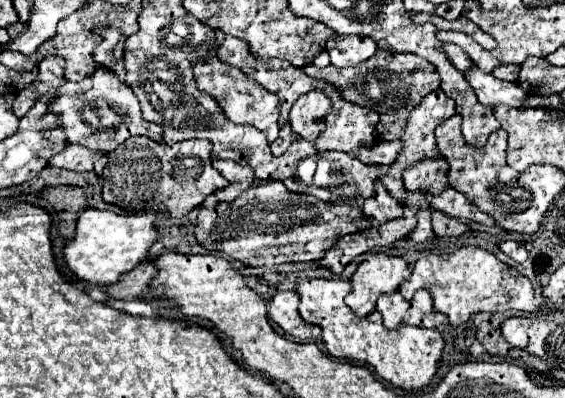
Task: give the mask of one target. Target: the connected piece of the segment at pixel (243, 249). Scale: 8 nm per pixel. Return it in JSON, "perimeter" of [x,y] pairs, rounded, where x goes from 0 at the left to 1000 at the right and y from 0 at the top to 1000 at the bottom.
{"perimeter":[[[464,457],[428,482],[414,508],[354,523],[343,593],[368,633],[389,633],[435,668],[488,668],[566,653],[609,588],[627,588],[630,558],[641,548],[637,518],[616,508],[584,518],[552,492],[538,503],[538,487],[510,482],[499,457]]]}

